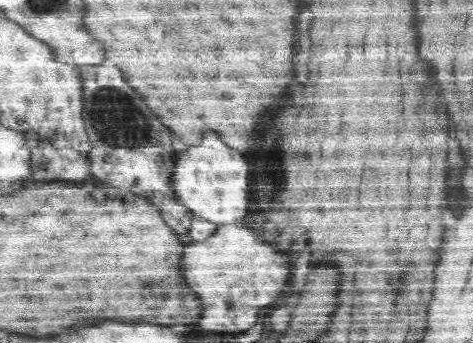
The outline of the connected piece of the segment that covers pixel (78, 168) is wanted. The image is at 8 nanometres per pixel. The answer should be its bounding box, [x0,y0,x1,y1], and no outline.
[33,144,91,183]

